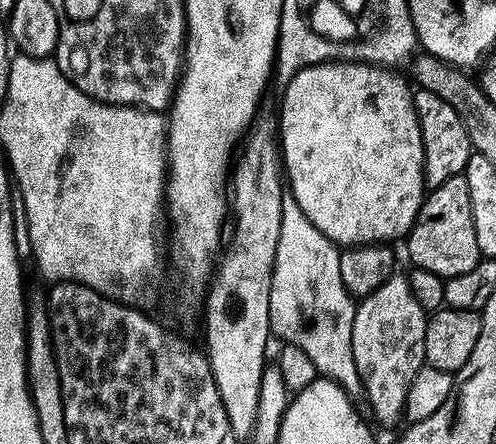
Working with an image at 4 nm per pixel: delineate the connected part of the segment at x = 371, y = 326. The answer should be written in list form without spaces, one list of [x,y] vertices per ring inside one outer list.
[[[397,272],[370,296],[359,299],[354,316],[352,347],[354,364],[358,364],[358,376],[364,385],[364,394],[384,426],[392,426],[405,409],[412,381],[423,370],[426,348],[426,324],[429,315],[418,304],[418,296],[410,288],[407,277]]]

